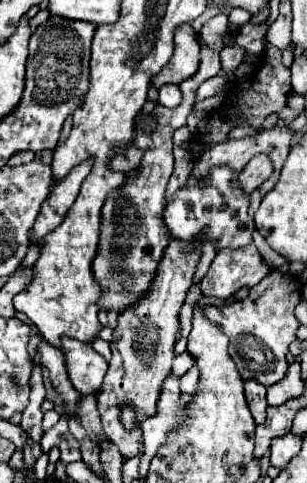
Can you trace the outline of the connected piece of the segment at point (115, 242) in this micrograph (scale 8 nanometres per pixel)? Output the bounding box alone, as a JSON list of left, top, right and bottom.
[92,80,200,314]

